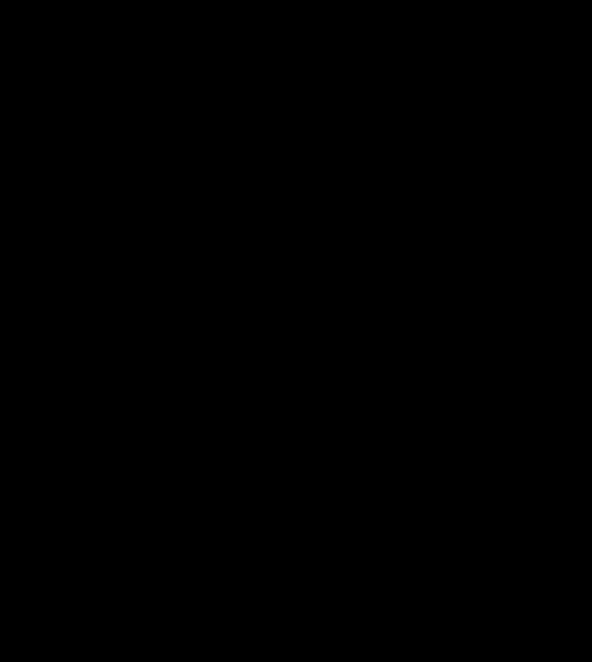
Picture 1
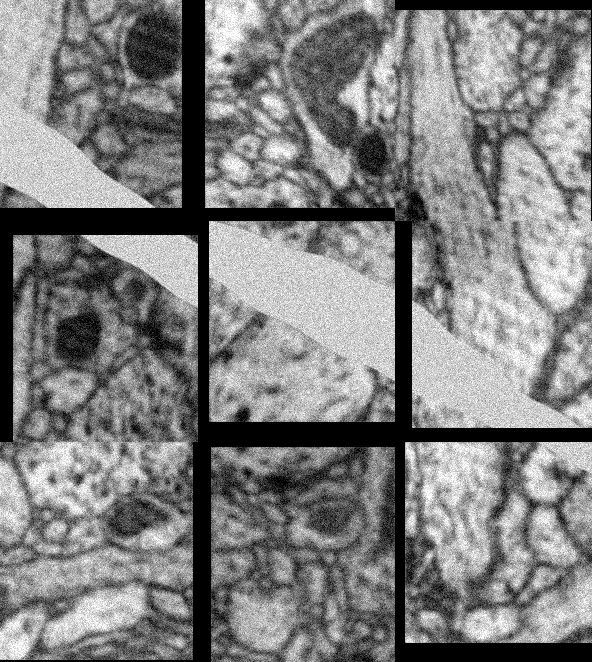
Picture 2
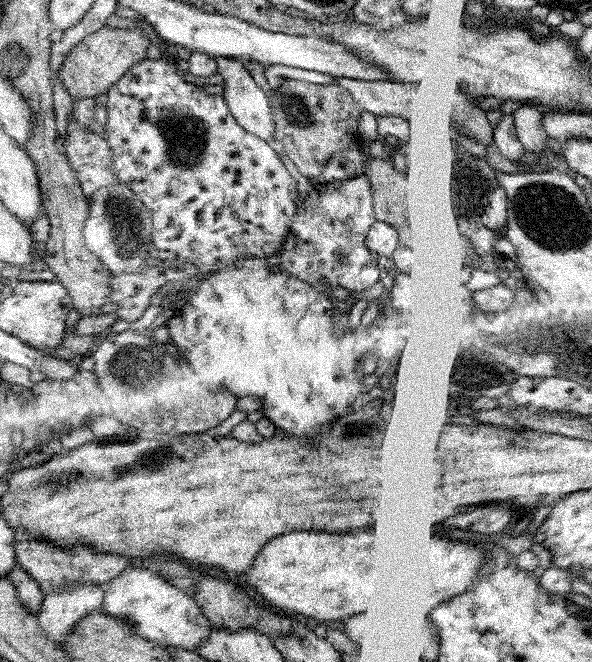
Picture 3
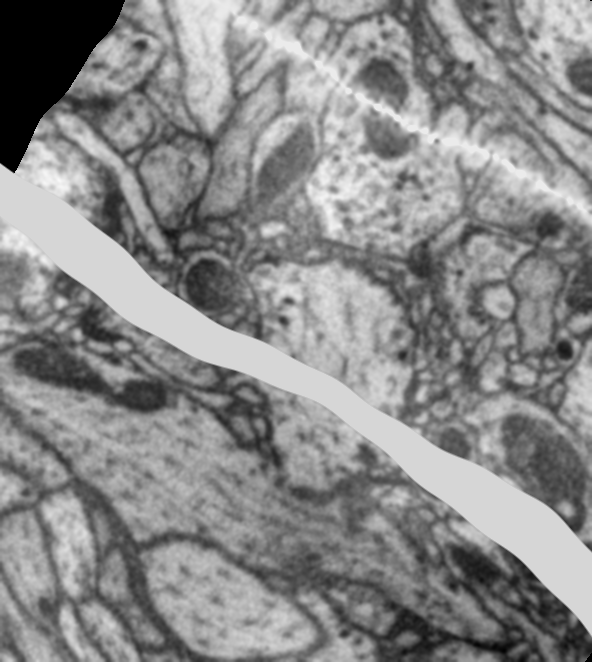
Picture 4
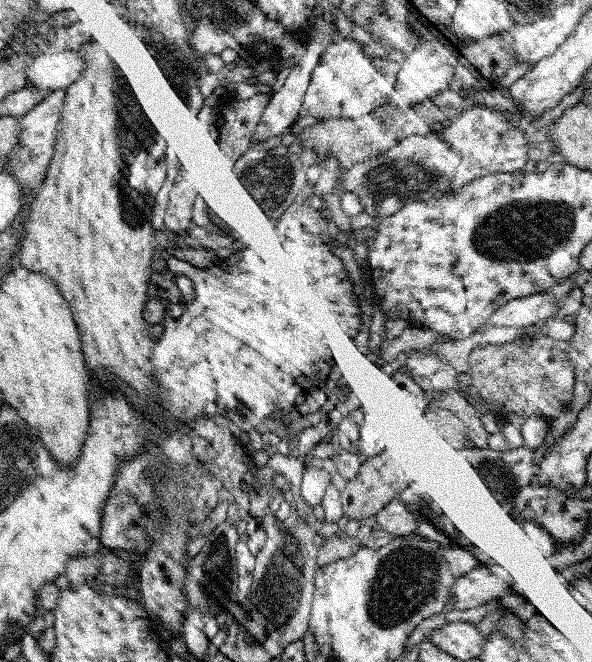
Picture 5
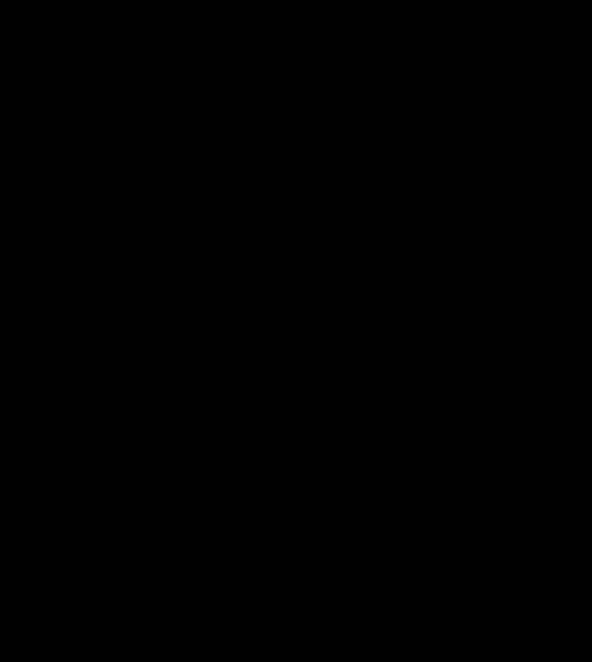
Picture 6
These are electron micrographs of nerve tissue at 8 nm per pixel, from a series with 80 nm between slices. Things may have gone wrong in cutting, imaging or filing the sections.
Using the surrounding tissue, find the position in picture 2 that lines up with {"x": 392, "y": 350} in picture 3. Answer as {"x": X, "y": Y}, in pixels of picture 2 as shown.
{"x": 360, "y": 174}

